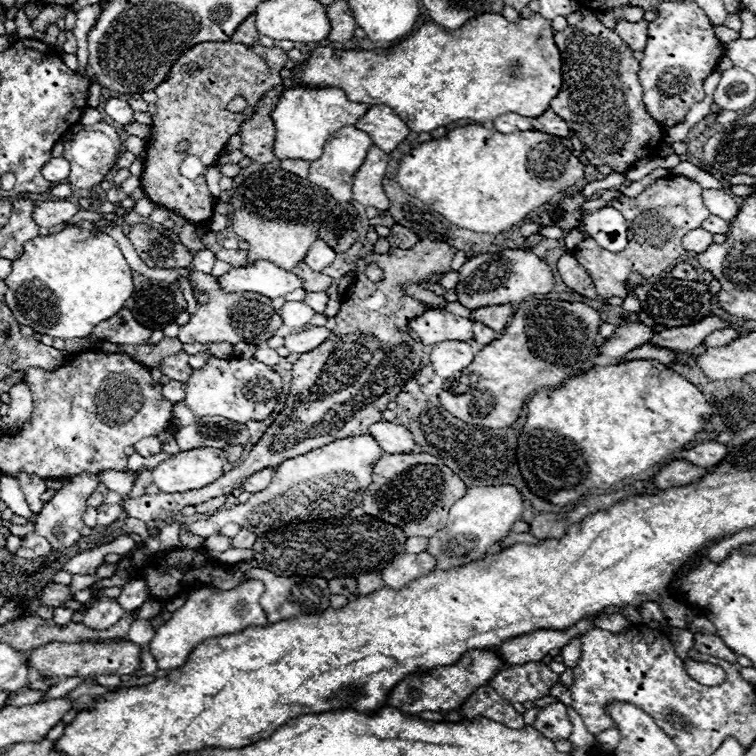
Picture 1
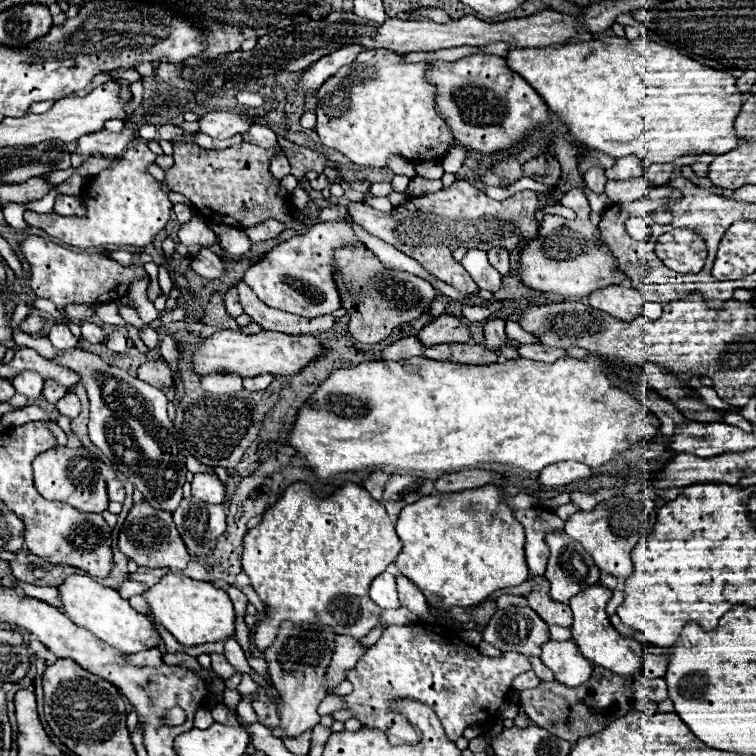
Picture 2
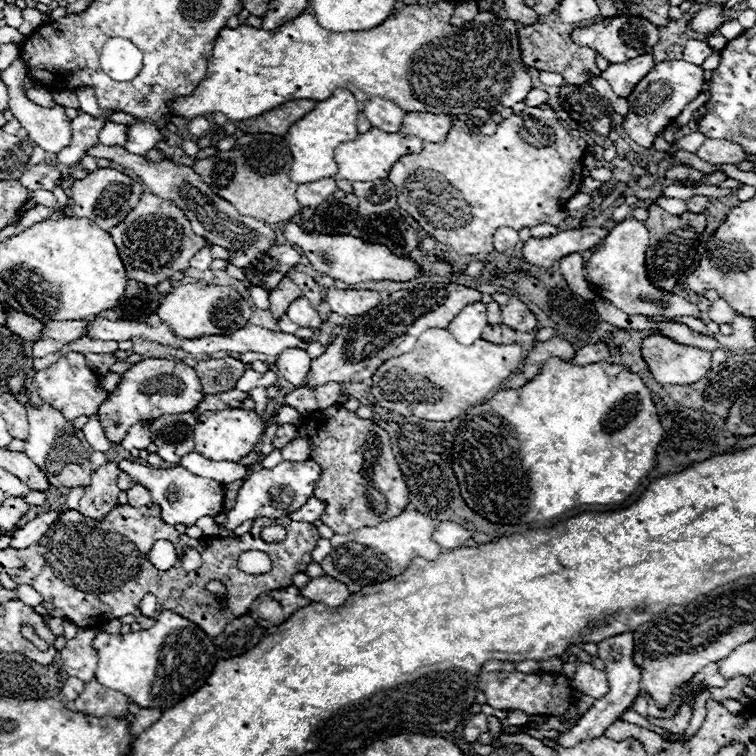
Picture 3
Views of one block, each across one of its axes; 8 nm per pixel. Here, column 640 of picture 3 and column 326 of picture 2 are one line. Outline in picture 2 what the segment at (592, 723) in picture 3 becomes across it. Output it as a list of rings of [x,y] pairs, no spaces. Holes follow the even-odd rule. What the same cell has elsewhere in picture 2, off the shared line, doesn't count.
[[[338,636],[338,644],[334,648],[334,658],[330,664],[330,672],[326,672],[328,676],[328,690],[332,690],[334,686],[338,686],[346,672],[350,668],[354,668],[354,664],[360,660],[360,656],[366,652],[366,646],[358,644],[356,638],[350,636]]]

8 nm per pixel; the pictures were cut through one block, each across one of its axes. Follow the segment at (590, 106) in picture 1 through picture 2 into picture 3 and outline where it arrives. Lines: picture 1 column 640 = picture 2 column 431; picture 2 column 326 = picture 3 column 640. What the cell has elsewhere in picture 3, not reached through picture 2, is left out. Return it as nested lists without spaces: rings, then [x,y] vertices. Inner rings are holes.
[[[664,60],[654,64],[652,70],[634,86],[628,96],[630,112],[622,120],[622,130],[642,148],[652,148],[656,134],[666,128],[698,94],[704,90],[702,82],[704,70],[700,66],[692,66],[684,60]]]

